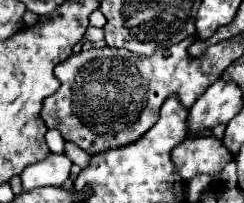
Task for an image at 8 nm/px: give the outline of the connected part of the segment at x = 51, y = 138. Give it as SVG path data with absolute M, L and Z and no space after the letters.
M48 130L46 132L46 144L50 148L50 152L54 154L62 154L64 152L64 138L58 130Z

